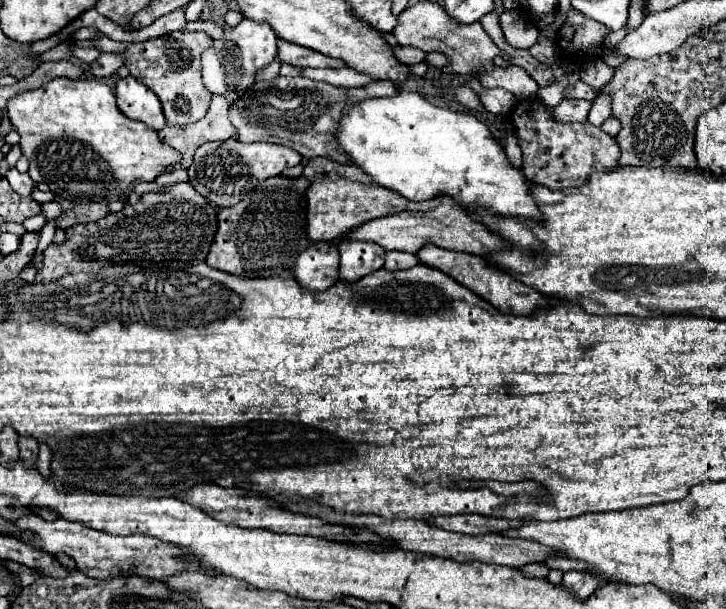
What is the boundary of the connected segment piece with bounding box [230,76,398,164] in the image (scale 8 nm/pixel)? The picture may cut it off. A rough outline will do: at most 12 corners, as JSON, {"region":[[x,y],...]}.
{"region":[[304,76],[254,84],[230,120],[240,142],[276,142],[308,160],[350,158],[334,138],[348,100],[378,80],[338,88]]}

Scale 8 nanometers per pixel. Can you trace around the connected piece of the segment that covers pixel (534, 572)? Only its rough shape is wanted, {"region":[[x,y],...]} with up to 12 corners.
{"region":[[546,564],[524,566],[522,572],[532,578],[546,578],[550,568]]}

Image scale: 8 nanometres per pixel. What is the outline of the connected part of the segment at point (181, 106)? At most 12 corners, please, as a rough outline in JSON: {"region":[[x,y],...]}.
{"region":[[206,32],[128,44],[130,74],[162,102],[170,126],[206,116]]}

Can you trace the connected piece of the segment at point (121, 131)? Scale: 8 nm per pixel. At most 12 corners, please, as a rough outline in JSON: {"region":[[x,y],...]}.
{"region":[[108,84],[10,98],[30,178],[72,202],[126,200],[182,154]]}

